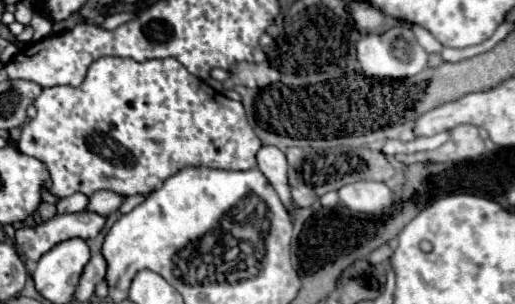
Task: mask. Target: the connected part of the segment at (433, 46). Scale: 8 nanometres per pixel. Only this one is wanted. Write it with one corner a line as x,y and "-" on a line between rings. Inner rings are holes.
413,25
413,33
415,33
419,45
421,45
427,53
441,53
441,51
443,51
443,45
441,45
427,29
423,29
423,27
419,27
419,25

